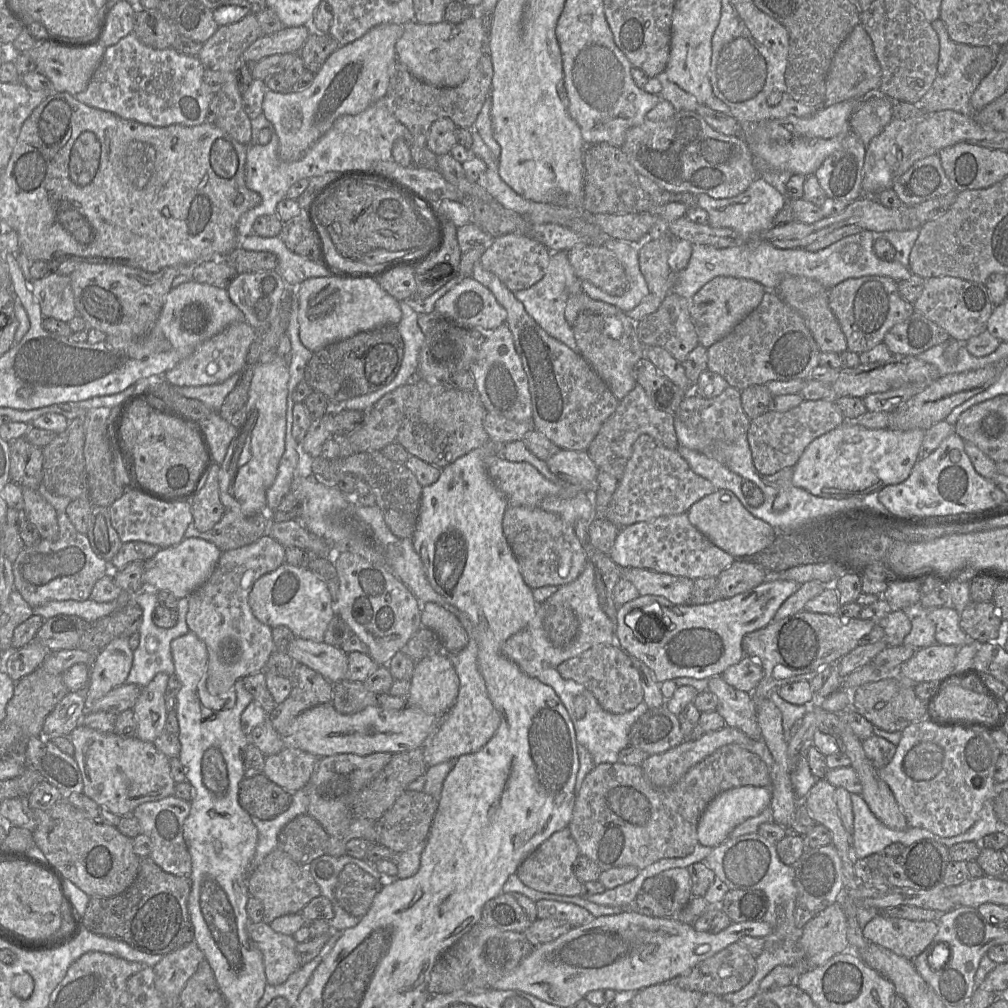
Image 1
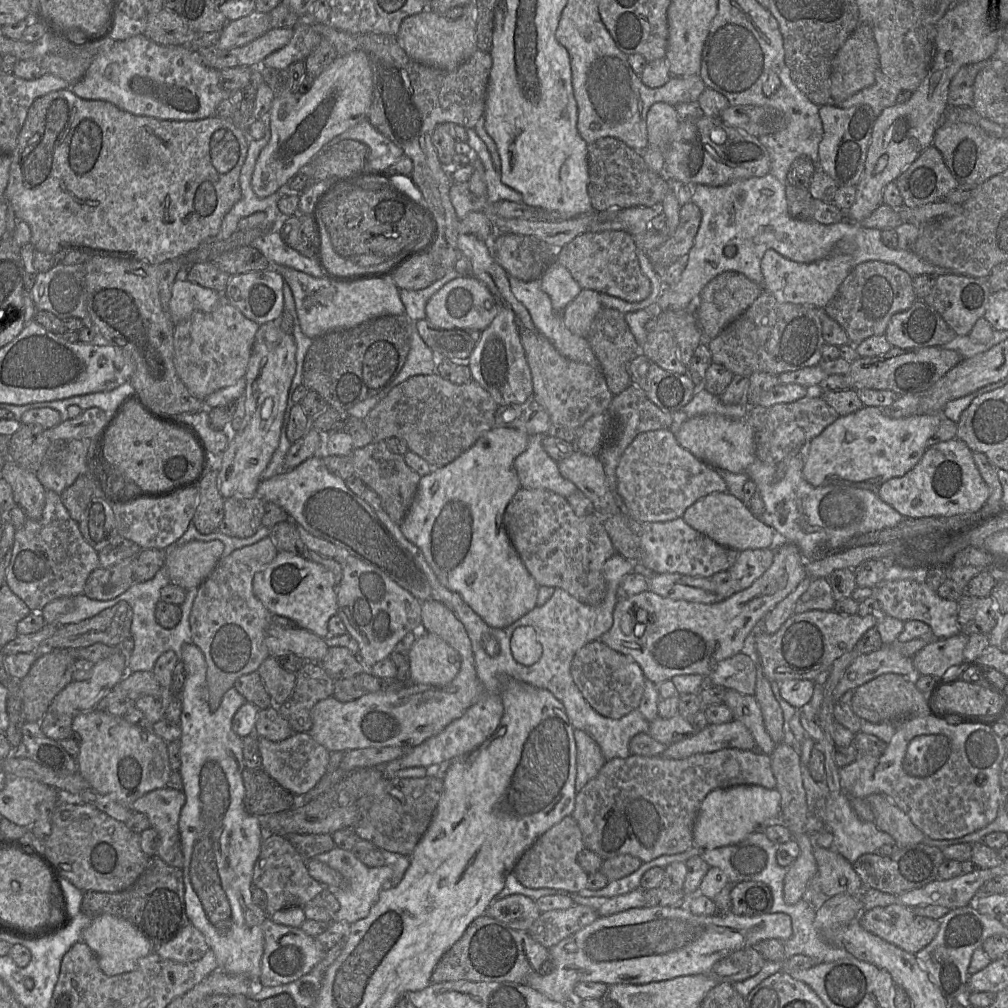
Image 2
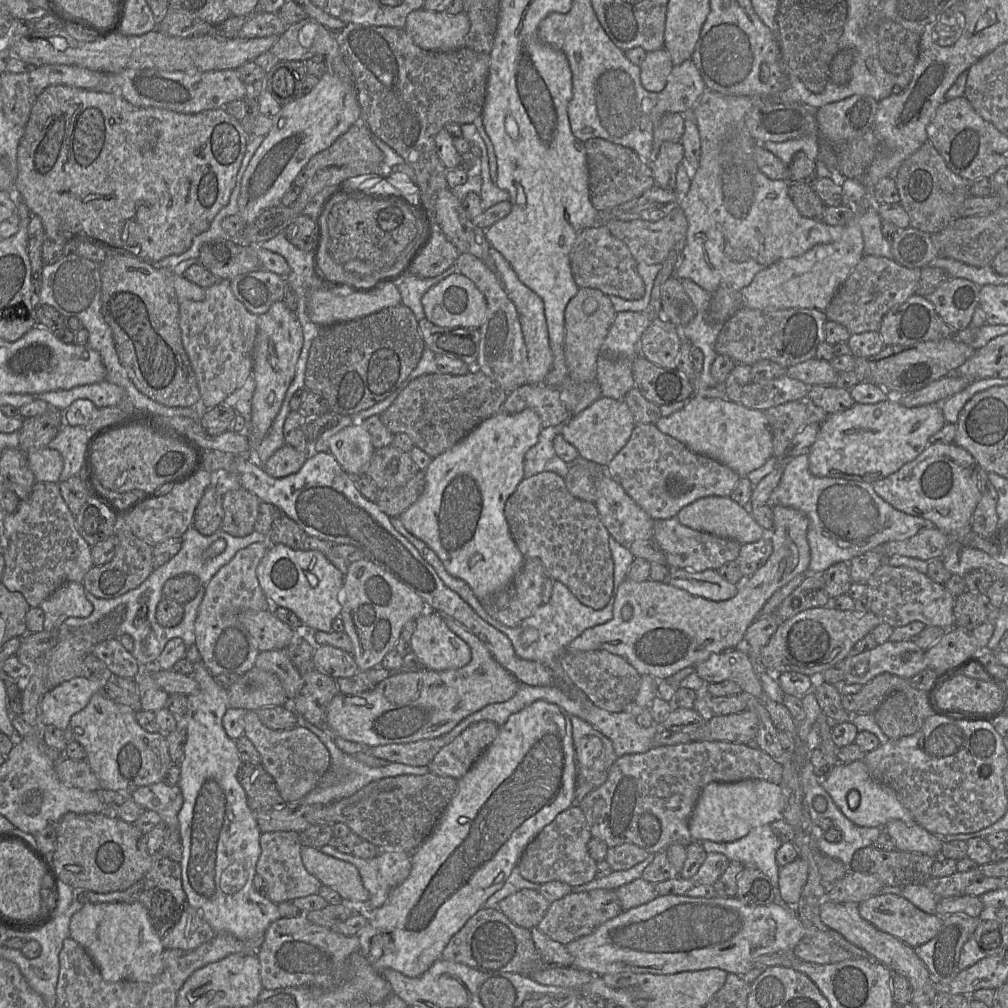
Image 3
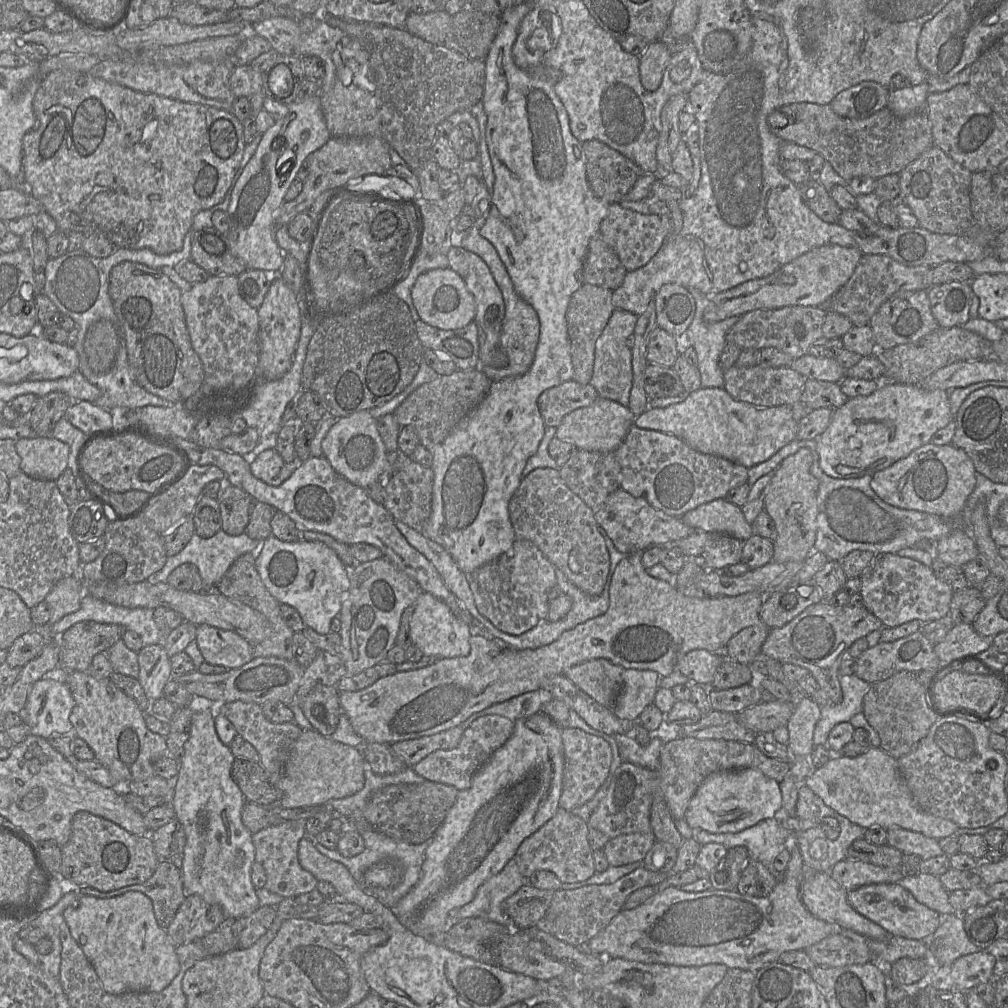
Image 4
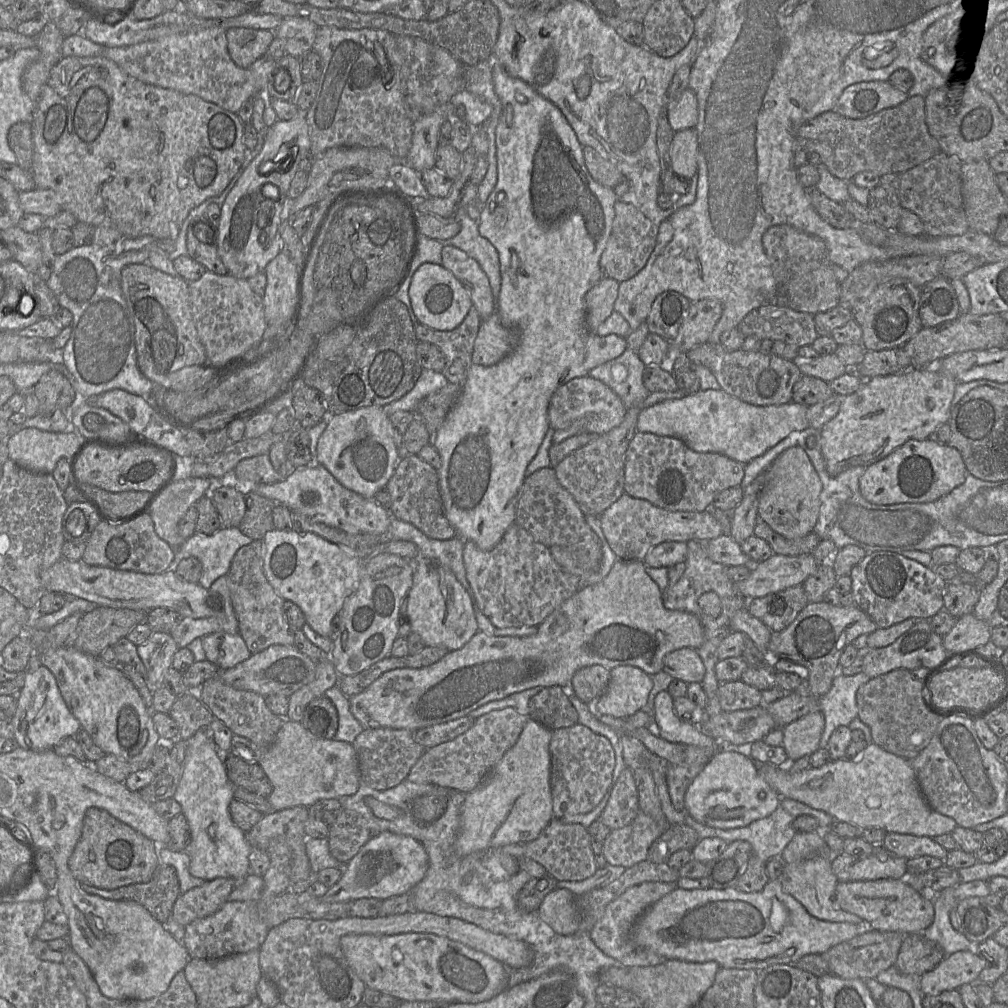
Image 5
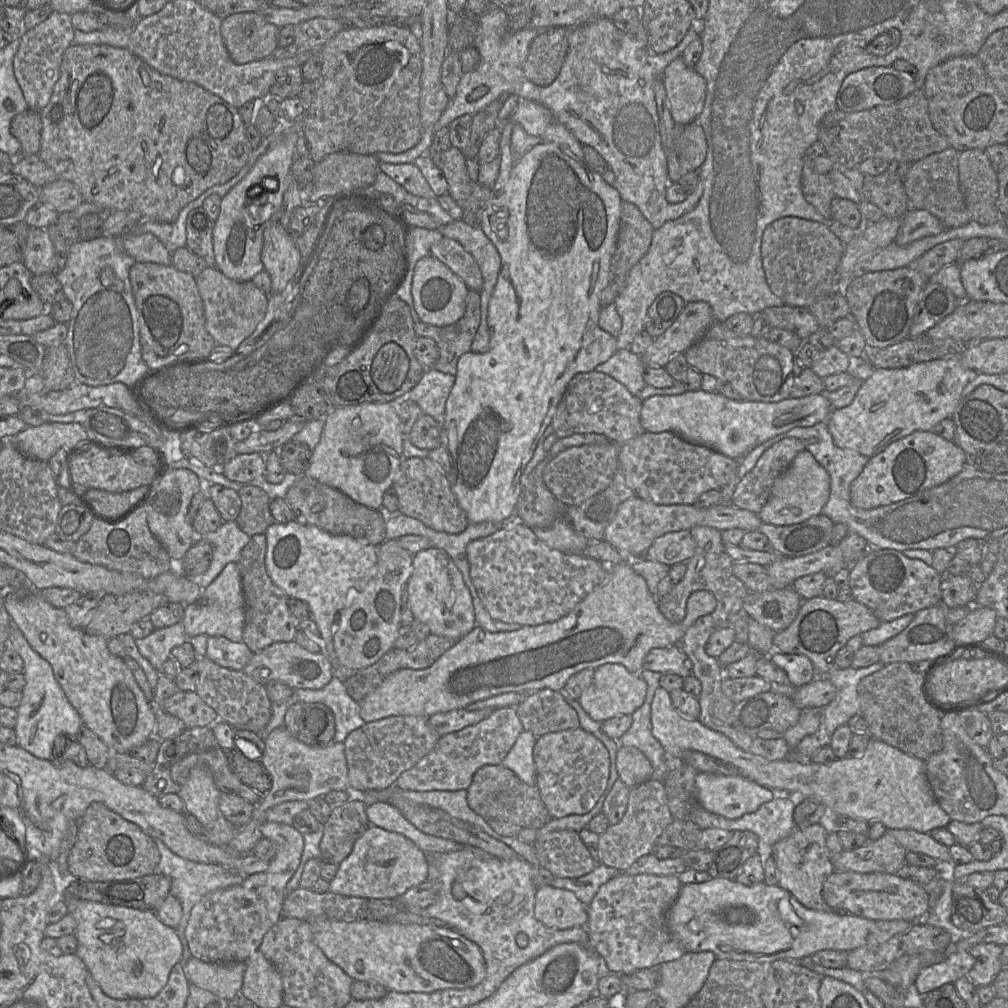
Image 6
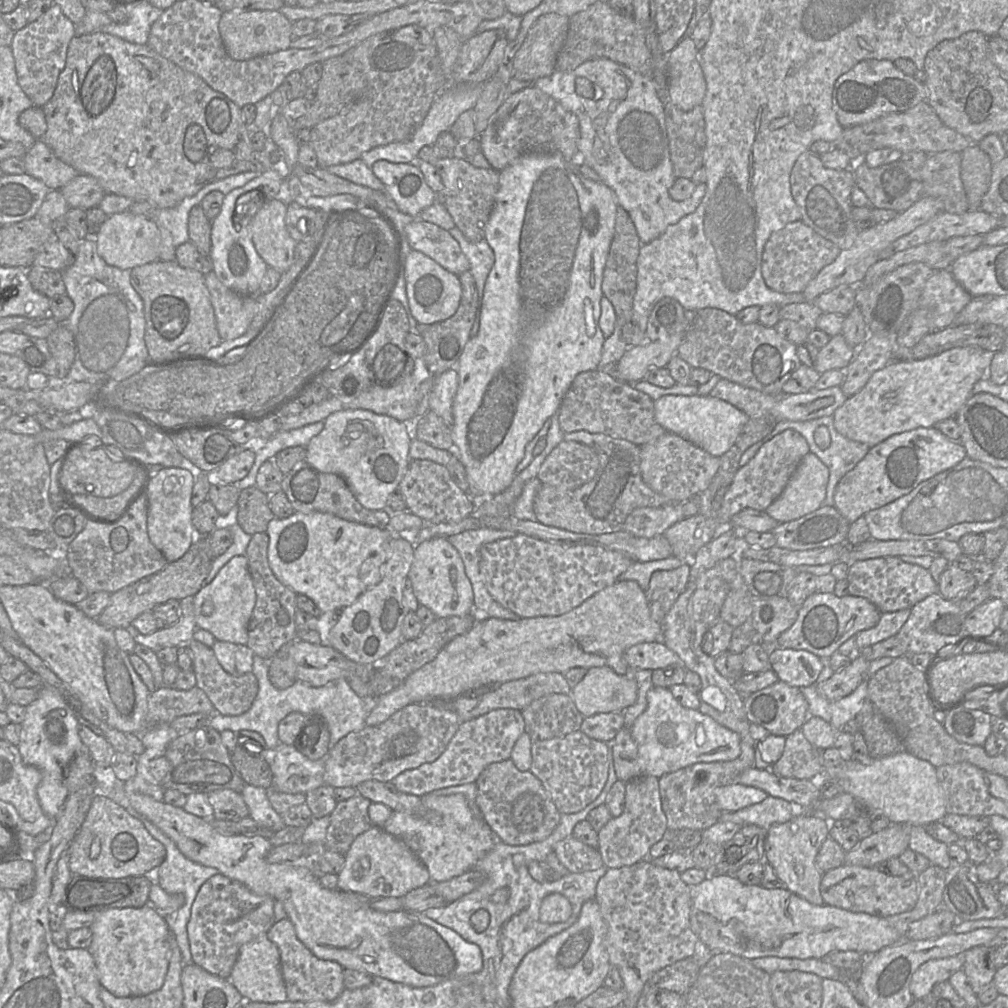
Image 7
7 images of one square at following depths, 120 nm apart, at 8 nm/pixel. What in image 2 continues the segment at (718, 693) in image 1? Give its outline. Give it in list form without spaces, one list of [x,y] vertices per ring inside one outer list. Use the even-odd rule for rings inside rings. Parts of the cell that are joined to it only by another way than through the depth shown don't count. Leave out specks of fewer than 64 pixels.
[[[726,689],[723,703],[732,711],[733,719],[742,722],[749,729],[762,753],[770,755],[776,744],[765,728],[762,711],[755,696]]]

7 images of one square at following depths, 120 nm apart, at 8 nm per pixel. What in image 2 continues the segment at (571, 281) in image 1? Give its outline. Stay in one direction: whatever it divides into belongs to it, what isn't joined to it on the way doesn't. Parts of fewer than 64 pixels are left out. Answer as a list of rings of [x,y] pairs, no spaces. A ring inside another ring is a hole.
[[[509,276],[511,291],[528,310],[535,327],[554,345],[556,350],[564,357],[588,364],[600,369],[597,360],[587,338],[573,334],[564,324],[562,313],[557,313],[552,306],[551,299],[541,287],[541,280],[521,281],[513,276]]]

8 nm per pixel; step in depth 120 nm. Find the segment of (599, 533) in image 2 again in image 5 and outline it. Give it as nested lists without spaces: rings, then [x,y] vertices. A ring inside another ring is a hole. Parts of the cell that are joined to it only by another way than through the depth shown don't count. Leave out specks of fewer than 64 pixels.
[[[553,467],[538,469],[525,477],[516,504],[515,523],[547,548],[557,545],[568,550],[581,568],[596,569],[599,566],[600,540],[573,496],[559,483]]]

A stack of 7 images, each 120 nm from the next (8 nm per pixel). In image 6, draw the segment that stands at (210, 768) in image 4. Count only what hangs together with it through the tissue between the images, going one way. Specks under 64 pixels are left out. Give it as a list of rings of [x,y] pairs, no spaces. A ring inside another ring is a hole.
[[[205,765],[194,766],[177,793],[184,802],[184,813],[194,816],[207,831],[207,842],[227,847],[235,836],[236,826],[221,813],[218,800],[221,791]]]

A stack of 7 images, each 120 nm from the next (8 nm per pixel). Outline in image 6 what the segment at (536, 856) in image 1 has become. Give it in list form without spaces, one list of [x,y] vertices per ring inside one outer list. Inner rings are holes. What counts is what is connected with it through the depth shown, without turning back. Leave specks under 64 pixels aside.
[[[573,830],[553,831],[533,843],[539,865],[555,878],[578,878],[590,873],[597,862]]]

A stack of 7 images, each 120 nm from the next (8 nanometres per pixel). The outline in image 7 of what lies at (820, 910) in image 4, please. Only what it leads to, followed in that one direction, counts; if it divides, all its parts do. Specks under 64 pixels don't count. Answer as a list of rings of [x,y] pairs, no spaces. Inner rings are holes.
[[[797,811],[789,821],[773,824],[766,832],[765,838],[763,862],[767,862],[772,866],[786,889],[817,906],[824,904],[820,893],[820,883],[823,873],[817,868],[815,860],[822,843],[829,837],[830,826],[831,823],[818,814]]]

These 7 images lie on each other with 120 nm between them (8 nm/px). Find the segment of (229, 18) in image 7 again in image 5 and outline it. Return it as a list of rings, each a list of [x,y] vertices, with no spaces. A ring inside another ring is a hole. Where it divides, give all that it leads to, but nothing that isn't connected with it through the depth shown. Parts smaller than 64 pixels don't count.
[[[240,27],[227,29],[226,38],[233,62],[240,68],[249,68],[266,54],[275,35],[270,30]]]

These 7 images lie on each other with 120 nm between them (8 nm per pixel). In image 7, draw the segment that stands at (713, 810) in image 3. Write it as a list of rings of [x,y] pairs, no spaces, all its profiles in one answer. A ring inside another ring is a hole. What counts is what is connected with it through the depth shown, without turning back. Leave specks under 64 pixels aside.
[[[731,783],[715,789],[716,802],[722,812],[735,812],[762,802],[768,794],[761,789]]]

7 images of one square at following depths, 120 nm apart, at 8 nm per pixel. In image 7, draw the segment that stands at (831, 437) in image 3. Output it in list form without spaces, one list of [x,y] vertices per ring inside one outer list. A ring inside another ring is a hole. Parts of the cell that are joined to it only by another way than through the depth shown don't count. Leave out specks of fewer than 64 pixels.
[[[967,346],[967,347],[952,348],[938,355],[927,357],[921,360],[890,361],[884,368],[875,371],[861,390],[859,390],[851,397],[847,398],[845,402],[834,411],[832,415],[834,427],[841,435],[846,437],[847,439],[861,442],[868,445],[869,447],[873,447],[881,443],[882,441],[886,440],[892,435],[910,431],[918,427],[925,427],[925,428],[934,427],[938,422],[944,419],[951,418],[951,417],[956,418],[956,414],[959,411],[959,409],[965,404],[968,398],[972,395],[972,389],[974,384],[978,380],[986,377],[991,362],[991,355],[993,353],[995,352],[988,352],[979,347]]]

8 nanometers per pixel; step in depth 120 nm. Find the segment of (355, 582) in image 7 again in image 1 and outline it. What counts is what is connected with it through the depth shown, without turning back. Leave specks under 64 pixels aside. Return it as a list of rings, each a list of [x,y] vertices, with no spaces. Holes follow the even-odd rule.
[[[282,564],[275,571],[260,577],[253,585],[248,595],[248,603],[253,615],[263,624],[275,628],[277,626],[288,627],[296,638],[311,640],[313,642],[324,642],[324,636],[328,624],[335,615],[335,602],[328,589],[327,584],[309,568],[302,568]]]

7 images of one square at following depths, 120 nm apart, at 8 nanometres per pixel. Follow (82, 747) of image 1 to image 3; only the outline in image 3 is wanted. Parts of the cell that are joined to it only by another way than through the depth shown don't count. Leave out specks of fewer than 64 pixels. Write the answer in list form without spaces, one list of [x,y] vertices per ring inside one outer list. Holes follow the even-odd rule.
[[[102,690],[95,693],[87,706],[70,719],[73,739],[84,748],[85,760],[101,789],[132,794],[141,786],[163,781],[172,764],[165,736],[144,730],[138,724],[135,713],[106,697]]]

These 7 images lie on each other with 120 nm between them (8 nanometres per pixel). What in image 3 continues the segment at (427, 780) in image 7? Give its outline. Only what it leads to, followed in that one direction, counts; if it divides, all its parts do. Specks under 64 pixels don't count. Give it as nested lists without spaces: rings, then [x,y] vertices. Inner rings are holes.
[[[491,721],[471,724],[458,737],[440,749],[428,765],[429,772],[460,779],[493,742],[498,732],[499,727]]]

